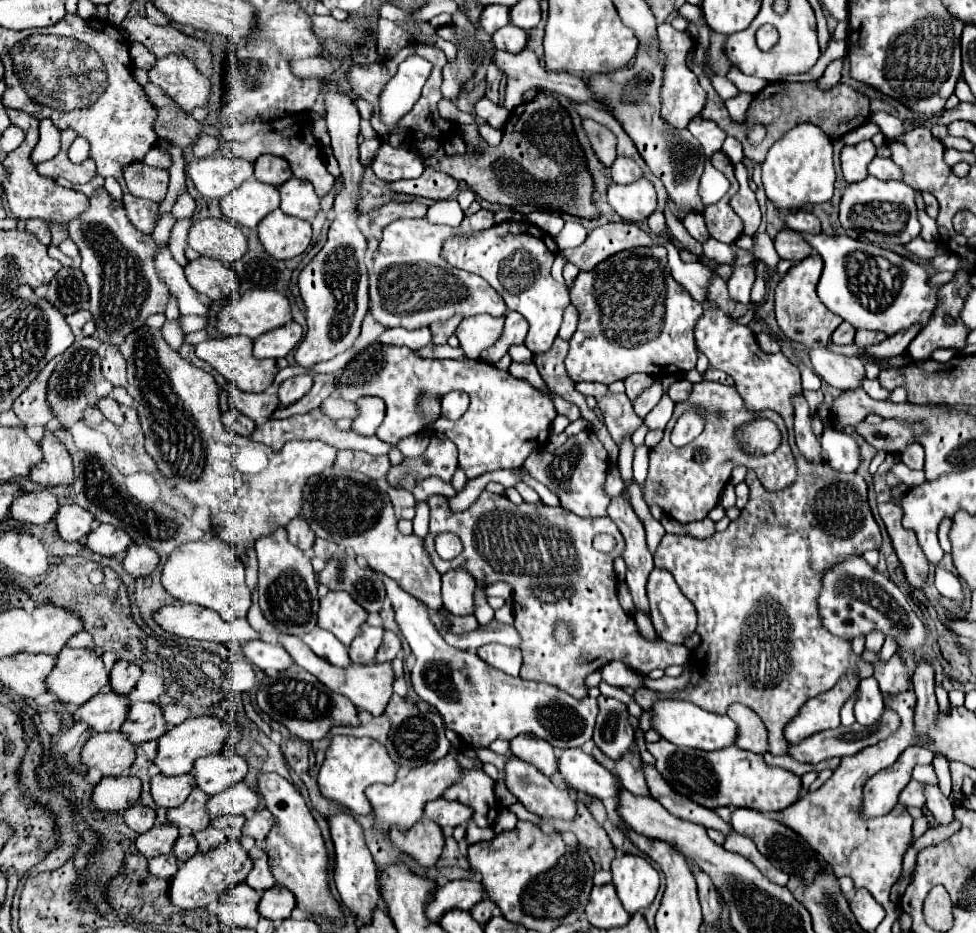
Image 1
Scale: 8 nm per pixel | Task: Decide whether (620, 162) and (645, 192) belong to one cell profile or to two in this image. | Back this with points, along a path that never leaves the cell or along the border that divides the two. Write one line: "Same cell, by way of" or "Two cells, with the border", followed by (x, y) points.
Two cells, with the border (611, 182), (615, 182), (619, 185), (628, 185), (629, 183), (637, 182), (639, 179), (641, 179), (641, 177), (644, 176)

